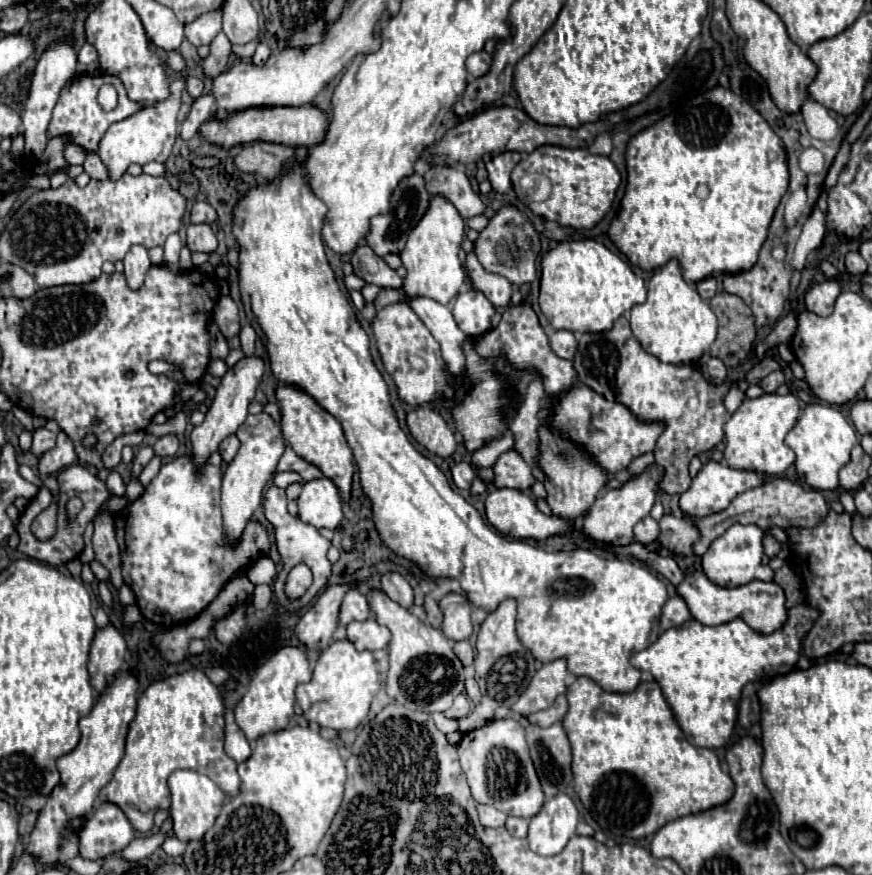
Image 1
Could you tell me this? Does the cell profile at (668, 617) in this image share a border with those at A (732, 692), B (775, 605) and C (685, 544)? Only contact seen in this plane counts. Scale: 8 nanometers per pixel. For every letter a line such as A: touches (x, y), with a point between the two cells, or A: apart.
A: touches (677, 625)
B: touches (687, 605)
C: apart

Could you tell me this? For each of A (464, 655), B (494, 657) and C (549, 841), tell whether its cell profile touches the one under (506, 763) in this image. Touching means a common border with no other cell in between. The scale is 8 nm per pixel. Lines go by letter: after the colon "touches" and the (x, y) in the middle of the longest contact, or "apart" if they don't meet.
A: apart
B: touches (479, 727)
C: touches (538, 812)

